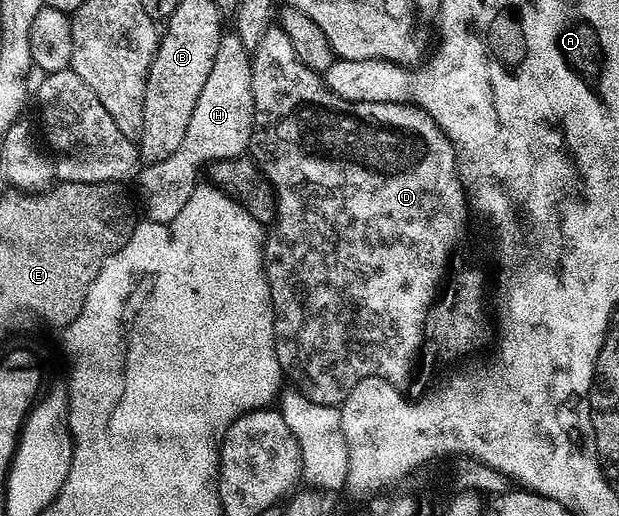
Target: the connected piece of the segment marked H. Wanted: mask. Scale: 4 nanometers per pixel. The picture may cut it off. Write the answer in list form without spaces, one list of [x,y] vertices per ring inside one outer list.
[[[234,32],[222,36],[215,63],[189,117],[187,131],[179,147],[164,161],[147,163],[139,173],[145,217],[149,221],[169,225],[198,185],[202,167],[205,169],[215,162],[237,158],[249,149],[251,128],[254,126],[251,57]]]

